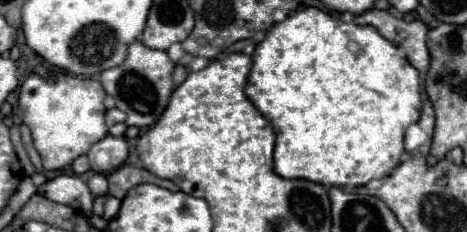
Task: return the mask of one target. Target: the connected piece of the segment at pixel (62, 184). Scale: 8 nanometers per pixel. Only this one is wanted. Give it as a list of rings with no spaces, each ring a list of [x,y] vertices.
[[[58,175],[44,185],[38,187],[38,193],[54,203],[68,205],[82,213],[92,215],[92,201],[94,195],[90,193],[88,185],[76,175]]]

